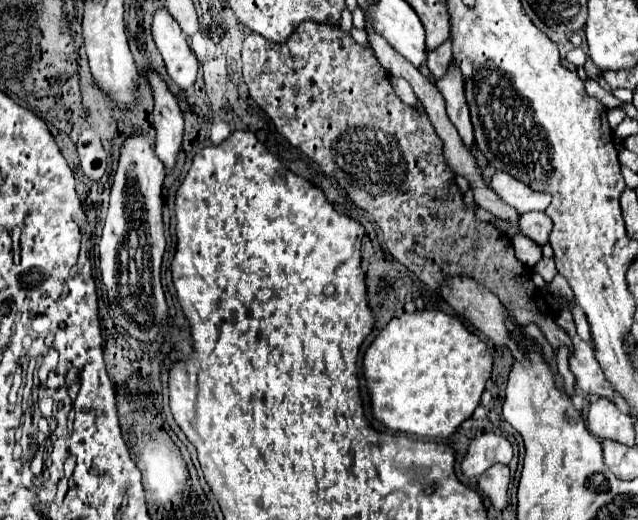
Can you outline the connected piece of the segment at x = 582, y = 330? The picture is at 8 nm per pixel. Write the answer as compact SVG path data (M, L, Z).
M573 307L573 315L575 315L575 325L577 325L577 335L581 339L585 339L587 343L593 345L593 337L591 337L591 329L589 329L589 323L585 319L585 313L581 307Z

